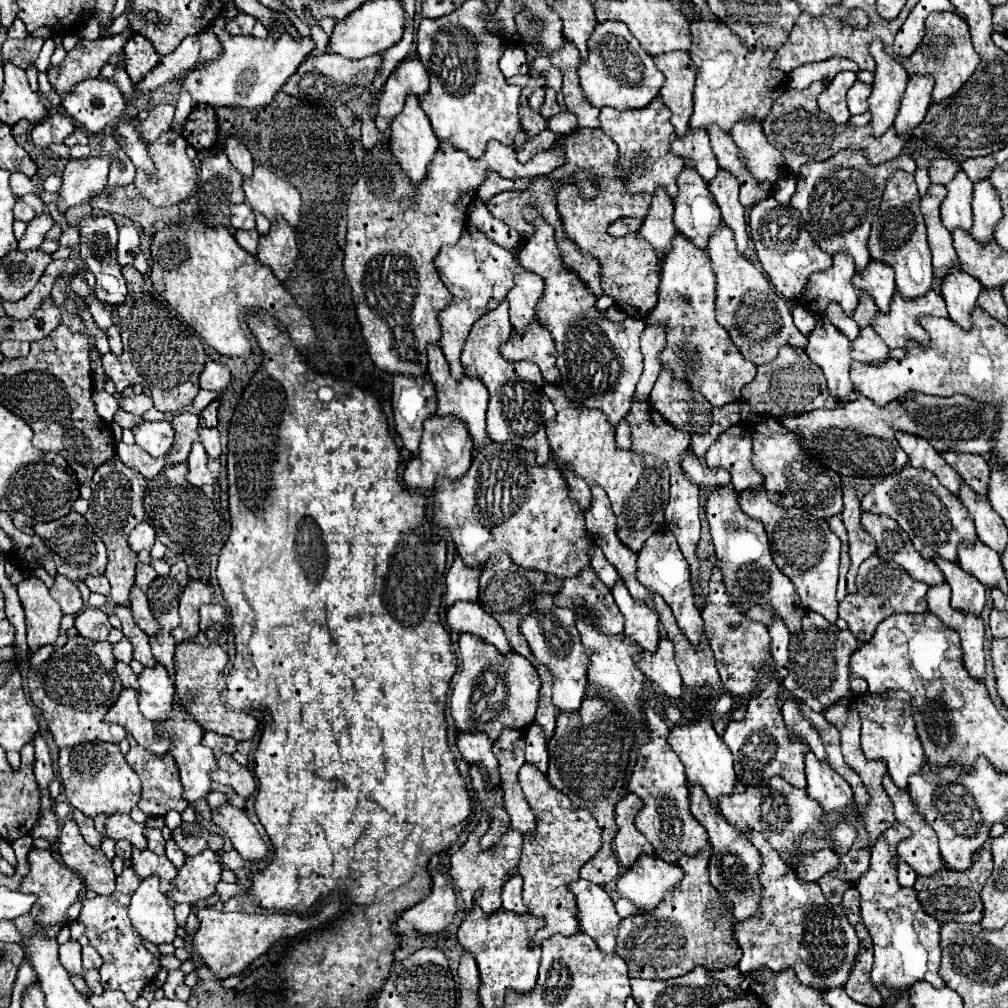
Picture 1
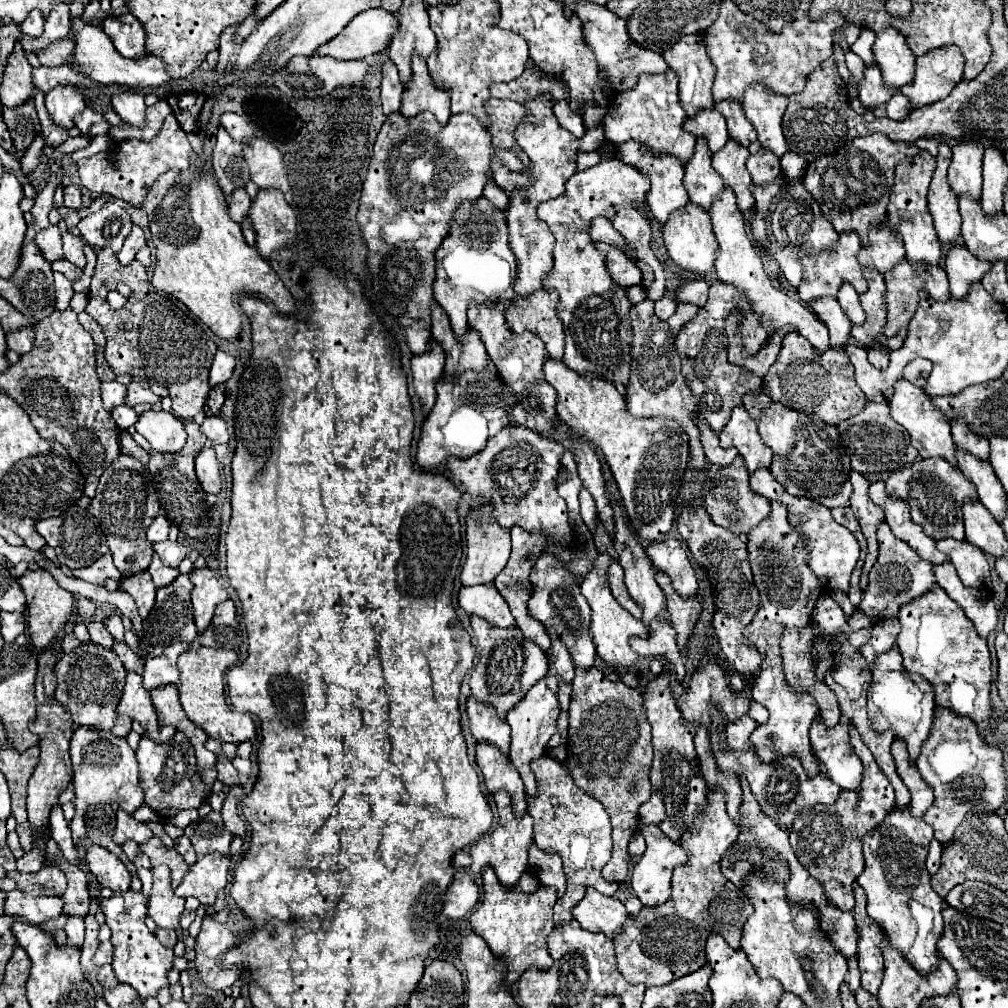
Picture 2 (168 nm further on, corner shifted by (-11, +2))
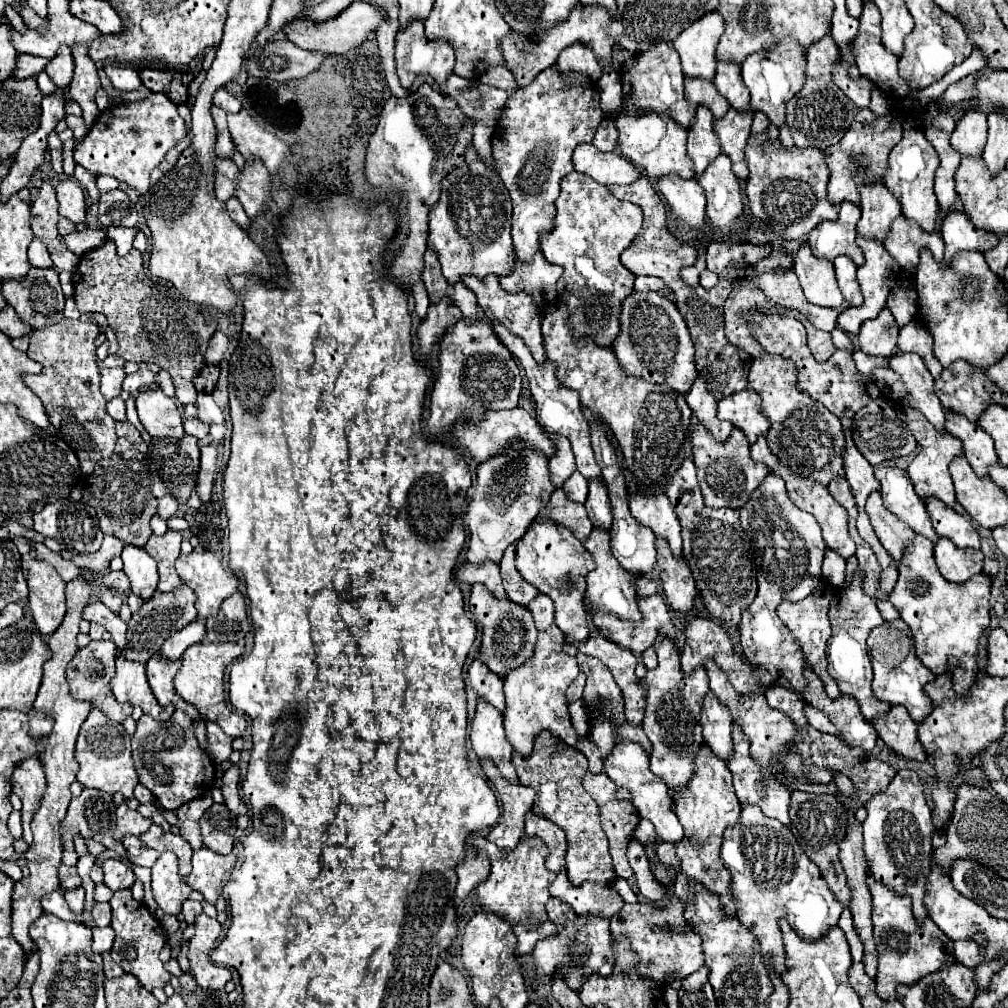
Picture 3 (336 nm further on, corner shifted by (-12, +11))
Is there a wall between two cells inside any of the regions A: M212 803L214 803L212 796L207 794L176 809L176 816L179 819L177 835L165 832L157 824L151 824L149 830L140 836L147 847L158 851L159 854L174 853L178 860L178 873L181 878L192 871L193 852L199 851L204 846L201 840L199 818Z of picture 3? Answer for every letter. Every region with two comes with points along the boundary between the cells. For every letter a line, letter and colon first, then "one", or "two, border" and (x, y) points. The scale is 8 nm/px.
A: two, border (177, 834), (184, 839), (193, 851)

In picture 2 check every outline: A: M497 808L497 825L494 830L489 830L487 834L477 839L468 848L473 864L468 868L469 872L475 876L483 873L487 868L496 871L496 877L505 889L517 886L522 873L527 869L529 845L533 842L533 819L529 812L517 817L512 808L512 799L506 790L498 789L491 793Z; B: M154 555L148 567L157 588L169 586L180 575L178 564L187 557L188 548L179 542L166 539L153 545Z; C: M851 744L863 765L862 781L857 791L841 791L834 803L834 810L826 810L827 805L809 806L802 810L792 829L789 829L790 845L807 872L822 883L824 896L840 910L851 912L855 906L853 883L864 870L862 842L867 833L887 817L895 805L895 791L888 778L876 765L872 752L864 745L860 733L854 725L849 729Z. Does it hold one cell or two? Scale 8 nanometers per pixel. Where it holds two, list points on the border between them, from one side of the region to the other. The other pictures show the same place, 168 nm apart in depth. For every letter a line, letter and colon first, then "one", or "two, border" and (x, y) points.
A: one
B: two, border (154, 553), (163, 563), (176, 569)
C: one

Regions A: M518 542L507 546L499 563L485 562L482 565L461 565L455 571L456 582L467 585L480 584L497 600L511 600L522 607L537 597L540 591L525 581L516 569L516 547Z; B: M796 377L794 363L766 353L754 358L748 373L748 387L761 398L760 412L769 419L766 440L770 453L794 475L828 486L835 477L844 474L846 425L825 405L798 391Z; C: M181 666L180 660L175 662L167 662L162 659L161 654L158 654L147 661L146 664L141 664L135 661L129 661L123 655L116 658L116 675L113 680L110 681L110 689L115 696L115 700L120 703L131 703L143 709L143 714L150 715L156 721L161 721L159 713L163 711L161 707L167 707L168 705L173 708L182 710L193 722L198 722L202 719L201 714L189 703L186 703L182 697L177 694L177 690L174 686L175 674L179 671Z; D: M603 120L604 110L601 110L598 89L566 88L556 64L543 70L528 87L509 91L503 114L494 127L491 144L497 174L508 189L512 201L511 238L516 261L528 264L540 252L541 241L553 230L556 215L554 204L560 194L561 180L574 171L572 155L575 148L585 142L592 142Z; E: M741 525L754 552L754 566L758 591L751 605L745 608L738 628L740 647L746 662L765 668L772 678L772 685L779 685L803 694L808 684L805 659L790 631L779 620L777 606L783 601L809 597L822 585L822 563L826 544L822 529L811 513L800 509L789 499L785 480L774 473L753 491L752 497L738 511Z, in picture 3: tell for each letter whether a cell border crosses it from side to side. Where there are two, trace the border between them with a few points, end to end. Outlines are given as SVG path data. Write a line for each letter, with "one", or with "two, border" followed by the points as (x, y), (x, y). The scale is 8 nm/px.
A: two, border (498, 563), (499, 574), (508, 599)
B: one
C: two, border (146, 664), (145, 676), (149, 688), (161, 706)
D: one
E: one

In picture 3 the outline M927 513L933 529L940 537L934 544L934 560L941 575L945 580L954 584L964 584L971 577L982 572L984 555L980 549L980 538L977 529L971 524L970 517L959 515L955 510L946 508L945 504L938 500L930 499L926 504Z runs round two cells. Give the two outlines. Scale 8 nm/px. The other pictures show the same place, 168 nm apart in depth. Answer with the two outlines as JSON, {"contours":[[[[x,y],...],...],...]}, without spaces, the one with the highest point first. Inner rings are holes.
{"contours":[[[[934,499],[928,500],[926,508],[932,527],[939,537],[946,537],[959,549],[980,549],[980,535],[971,524],[970,517],[959,515]]],[[[946,537],[934,544],[934,560],[945,580],[964,584],[982,572],[984,555],[981,550],[959,549]]]]}

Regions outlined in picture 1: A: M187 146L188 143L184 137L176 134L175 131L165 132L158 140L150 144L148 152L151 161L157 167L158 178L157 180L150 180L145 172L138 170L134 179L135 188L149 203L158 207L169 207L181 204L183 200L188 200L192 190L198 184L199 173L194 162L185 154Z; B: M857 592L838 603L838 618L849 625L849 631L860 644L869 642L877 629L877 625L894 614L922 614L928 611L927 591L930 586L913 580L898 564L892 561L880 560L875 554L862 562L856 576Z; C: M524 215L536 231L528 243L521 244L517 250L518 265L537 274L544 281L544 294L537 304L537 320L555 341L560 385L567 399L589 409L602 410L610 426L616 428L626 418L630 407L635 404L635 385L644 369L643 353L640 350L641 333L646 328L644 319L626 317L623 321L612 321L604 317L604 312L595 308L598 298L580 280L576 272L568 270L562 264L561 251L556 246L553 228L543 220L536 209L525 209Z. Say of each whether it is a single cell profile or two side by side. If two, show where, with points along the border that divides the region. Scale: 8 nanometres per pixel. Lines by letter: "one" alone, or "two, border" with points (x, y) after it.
A: one
B: one
C: one

